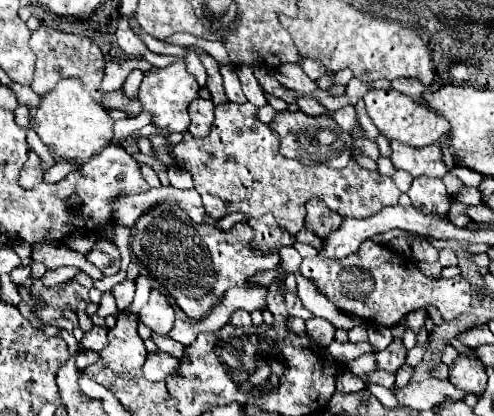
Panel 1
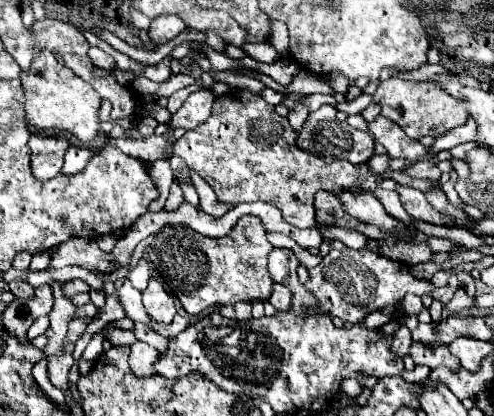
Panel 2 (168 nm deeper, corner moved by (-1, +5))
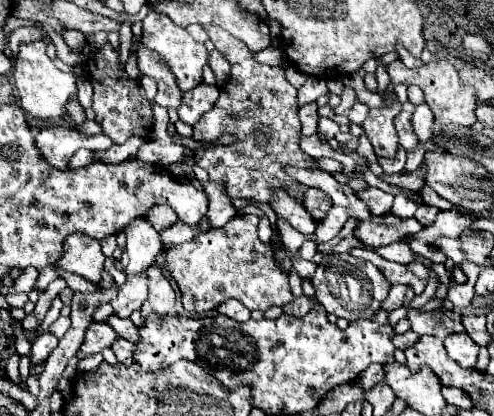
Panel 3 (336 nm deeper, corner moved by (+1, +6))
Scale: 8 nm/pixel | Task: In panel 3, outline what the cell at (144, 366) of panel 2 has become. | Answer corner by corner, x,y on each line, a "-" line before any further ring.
118,338
112,344
112,350
114,350
118,362
122,362
122,364
132,364
134,362
134,358
132,358
134,356
134,344
132,342
128,342
124,338

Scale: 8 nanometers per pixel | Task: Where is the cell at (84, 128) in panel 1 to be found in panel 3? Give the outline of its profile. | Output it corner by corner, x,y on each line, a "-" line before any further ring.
40,40
32,44
20,44
20,52
14,62
14,86
20,96
20,106
38,120
64,120
68,100
78,98
78,76
74,72
60,72
46,56
46,46

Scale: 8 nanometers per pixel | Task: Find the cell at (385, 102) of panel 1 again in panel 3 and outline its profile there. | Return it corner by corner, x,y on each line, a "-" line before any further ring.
400,60
388,64
388,76
390,76
390,82
396,86
396,84
416,84
422,92
424,92
424,98
426,98
426,104
430,106
430,110
434,112
434,118
444,124
444,126
460,126
460,128
470,128
474,122
476,122
476,116
474,116
474,110
476,110
476,96
474,96
474,90
470,86
464,86
458,78
458,70
444,62
444,60
438,60
438,62
430,62
430,64
424,64
420,68
406,68

